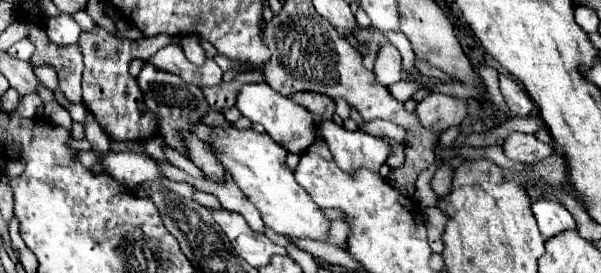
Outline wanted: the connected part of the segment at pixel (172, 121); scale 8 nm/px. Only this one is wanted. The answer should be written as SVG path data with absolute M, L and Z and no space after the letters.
M149 61L143 65L141 73L137 75L137 83L139 83L139 87L141 87L143 95L145 95L145 105L159 115L159 135L171 147L175 147L179 153L187 155L185 147L183 147L183 143L181 143L181 139L177 135L179 135L179 129L189 129L193 123L199 123L203 113L209 111L209 105L203 99L201 89L181 81L181 77L177 77L177 75L171 75L171 73L165 73L165 71L157 69Z

